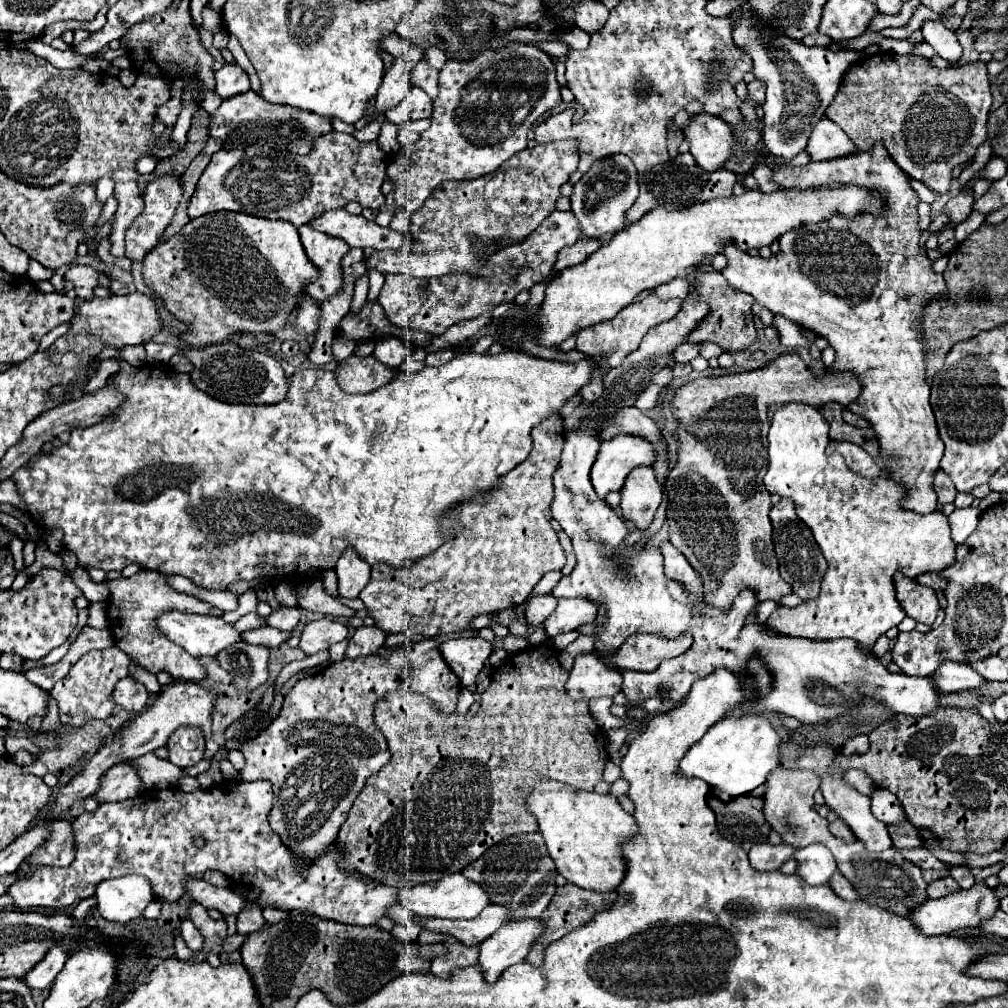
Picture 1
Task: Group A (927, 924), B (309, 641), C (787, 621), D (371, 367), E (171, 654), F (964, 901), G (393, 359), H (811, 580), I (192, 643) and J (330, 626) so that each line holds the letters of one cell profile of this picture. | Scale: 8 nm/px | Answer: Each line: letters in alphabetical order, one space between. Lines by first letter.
A F
B J
C
D
E
G
H
I

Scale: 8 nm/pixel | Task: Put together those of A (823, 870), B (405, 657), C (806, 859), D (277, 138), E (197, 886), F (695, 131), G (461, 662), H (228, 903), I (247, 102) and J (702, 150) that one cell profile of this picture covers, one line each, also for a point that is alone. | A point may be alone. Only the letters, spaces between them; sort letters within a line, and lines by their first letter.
A C
B
D I
E H
F J
G

